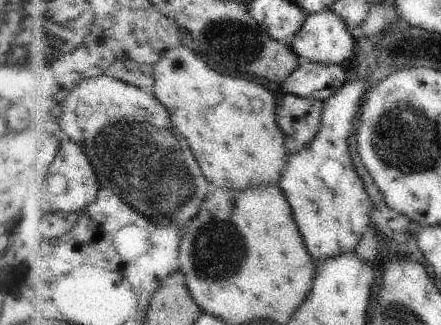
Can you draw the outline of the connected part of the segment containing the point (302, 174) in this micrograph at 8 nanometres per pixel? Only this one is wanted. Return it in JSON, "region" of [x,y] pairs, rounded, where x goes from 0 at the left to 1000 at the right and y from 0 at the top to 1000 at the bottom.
{"region":[[[828,240],[789,252],[760,295],[737,311],[737,375],[728,412],[680,477],[662,477],[644,588],[662,612],[671,674],[717,806],[805,775],[846,689],[841,591],[814,517],[803,508],[805,382],[834,292]]]}

